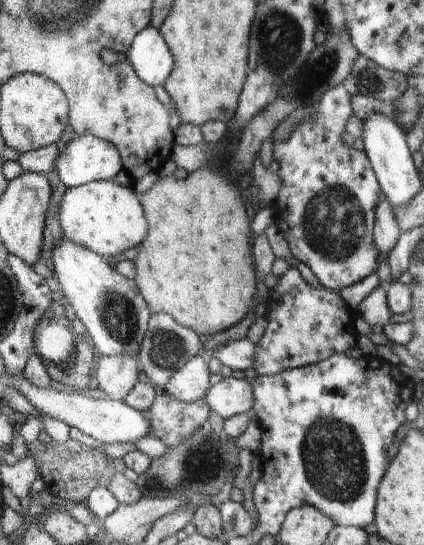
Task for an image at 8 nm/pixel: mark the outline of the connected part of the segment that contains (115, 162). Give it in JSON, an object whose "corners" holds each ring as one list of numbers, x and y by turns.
{"corners":[[80,135,67,143,55,162,59,179,66,188,109,181,122,170,122,154,111,141]]}

